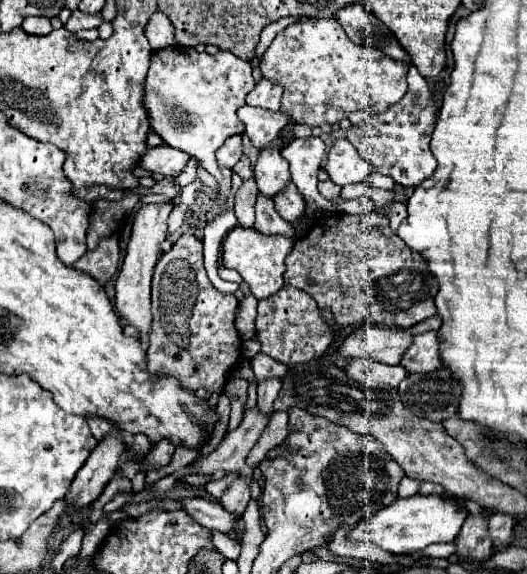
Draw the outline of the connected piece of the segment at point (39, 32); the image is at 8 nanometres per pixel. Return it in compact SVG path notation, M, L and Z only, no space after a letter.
M34 16L34 18L26 18L22 24L22 30L34 36L46 36L52 32L52 24L48 18L44 16Z

